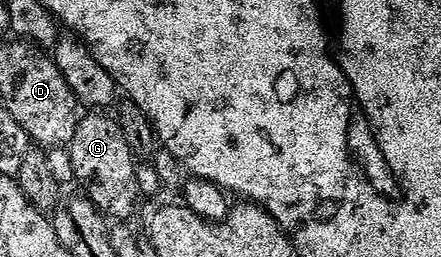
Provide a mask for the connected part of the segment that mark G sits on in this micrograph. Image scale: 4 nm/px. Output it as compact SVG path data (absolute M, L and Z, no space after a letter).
M87 111L80 116L77 131L69 146L71 169L83 184L82 192L107 219L127 219L135 209L139 177L135 174L135 157L123 129L103 111Z

